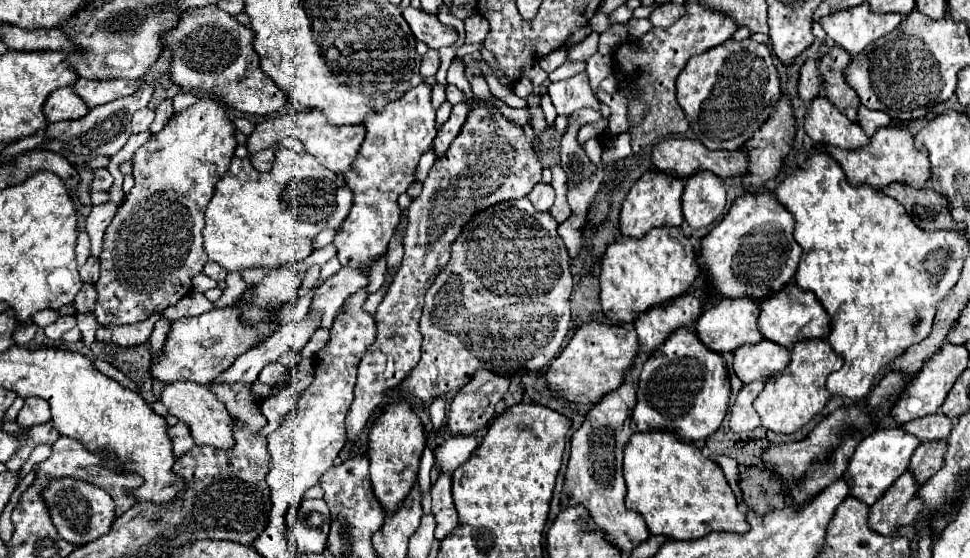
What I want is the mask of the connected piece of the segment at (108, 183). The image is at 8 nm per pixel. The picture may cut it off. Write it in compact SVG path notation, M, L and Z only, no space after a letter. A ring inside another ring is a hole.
M94 169L94 179L90 191L108 191L112 187L112 175L108 169Z

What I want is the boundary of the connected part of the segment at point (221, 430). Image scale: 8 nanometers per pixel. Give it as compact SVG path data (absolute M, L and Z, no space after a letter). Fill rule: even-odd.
M178 381L178 383L170 383L164 387L160 401L164 403L164 407L168 409L170 415L176 415L180 421L184 421L190 427L190 433L196 441L196 445L208 445L214 449L232 449L234 447L234 421L226 409L226 405L222 401L218 401L218 397L210 391L210 387L206 385L196 385L190 381Z

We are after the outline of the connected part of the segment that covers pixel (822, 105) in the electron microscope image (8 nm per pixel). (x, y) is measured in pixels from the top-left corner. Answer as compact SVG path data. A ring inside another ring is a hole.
M818 95L810 101L804 129L816 143L830 143L842 149L858 149L868 143L866 133L856 121L846 119L826 97Z

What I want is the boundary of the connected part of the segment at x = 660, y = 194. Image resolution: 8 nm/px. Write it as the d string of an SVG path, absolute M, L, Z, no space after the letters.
M650 169L646 171L634 185L630 187L622 211L620 211L620 233L628 237L642 237L646 235L652 227L662 227L662 225L680 225L682 223L682 209L680 209L680 197L684 191L684 179L672 177L668 173Z

